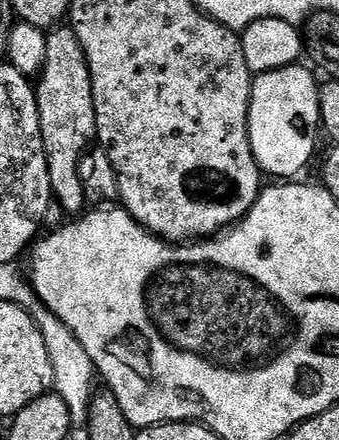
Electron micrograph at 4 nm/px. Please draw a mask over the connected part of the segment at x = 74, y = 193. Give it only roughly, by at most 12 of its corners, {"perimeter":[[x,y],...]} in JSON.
{"perimeter":[[70,27],[47,33],[35,98],[51,196],[87,200],[96,140],[89,63]]}

